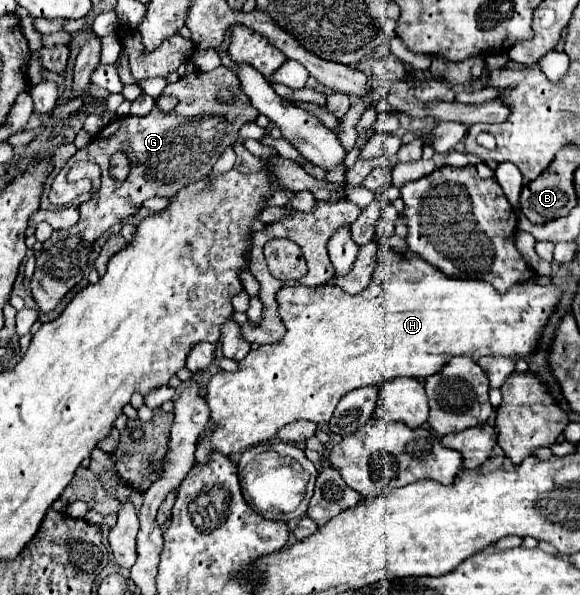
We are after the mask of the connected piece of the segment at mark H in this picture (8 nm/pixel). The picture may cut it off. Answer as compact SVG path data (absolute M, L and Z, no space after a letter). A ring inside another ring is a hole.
M383 235L377 243L377 267L373 279L367 289L357 295L349 295L331 283L321 287L281 287L277 291L279 317L287 331L277 343L267 343L261 345L261 349L249 351L237 371L217 371L211 377L205 401L211 409L211 419L217 421L217 429L199 443L195 453L197 461L205 461L209 449L217 449L225 455L241 453L257 443L273 439L275 433L291 421L309 419L317 425L327 423L337 401L351 389L381 385L381 381L395 377L425 379L439 373L449 359L457 355L473 359L485 355L533 355L541 333L563 295L559 285L539 285L533 281L517 283L507 293L499 293L487 281L455 279L433 269L431 263L423 261L407 247L407 241L397 235Z

